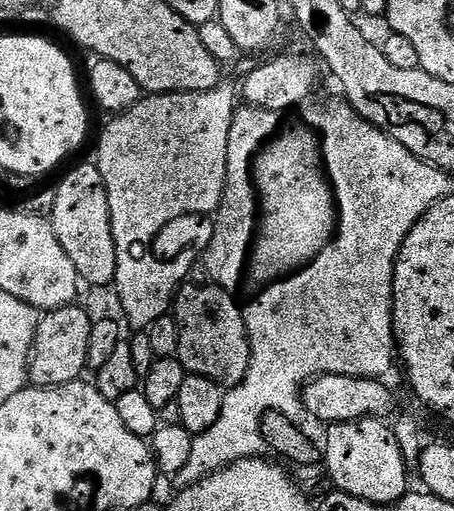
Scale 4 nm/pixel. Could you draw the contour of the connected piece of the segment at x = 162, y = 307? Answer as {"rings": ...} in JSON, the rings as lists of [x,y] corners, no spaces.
{"rings":[[[230,74],[227,75],[228,78],[223,77],[217,84],[216,89],[210,89],[210,90],[205,90],[204,92],[194,92],[194,93],[172,93],[172,94],[154,94],[154,95],[145,95],[140,101],[136,103],[132,108],[123,111],[119,115],[115,115],[112,119],[109,119],[110,121],[106,128],[103,130],[100,140],[98,142],[98,152],[96,154],[97,158],[96,159],[96,165],[98,168],[98,171],[101,174],[101,179],[104,180],[104,186],[105,186],[105,191],[108,192],[108,206],[109,206],[109,218],[112,220],[112,236],[113,236],[113,243],[116,244],[116,276],[114,277],[113,281],[113,287],[114,289],[116,288],[116,294],[118,296],[118,300],[120,302],[120,306],[127,318],[127,320],[131,324],[131,329],[134,330],[145,330],[147,327],[149,327],[152,324],[152,321],[158,320],[160,316],[169,313],[169,310],[171,309],[173,300],[175,296],[177,295],[177,292],[179,288],[183,285],[183,282],[186,280],[184,279],[186,276],[190,276],[192,272],[192,267],[190,267],[188,264],[170,264],[170,266],[166,265],[166,262],[161,262],[158,264],[158,259],[154,257],[153,252],[151,251],[150,244],[152,240],[154,240],[154,236],[168,224],[171,220],[174,220],[175,218],[180,218],[180,216],[186,216],[186,215],[194,215],[194,214],[206,214],[206,215],[211,215],[212,213],[215,213],[219,206],[221,206],[222,200],[225,198],[225,188],[226,188],[226,180],[227,180],[227,154],[228,154],[228,132],[231,131],[231,124],[232,120],[234,119],[234,112],[236,109],[236,103],[235,100],[238,100],[239,94],[240,94],[240,89],[241,89],[241,77]]]}

